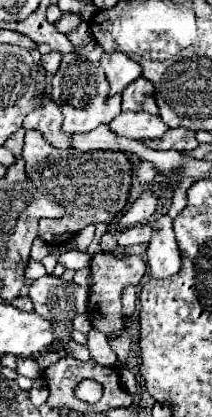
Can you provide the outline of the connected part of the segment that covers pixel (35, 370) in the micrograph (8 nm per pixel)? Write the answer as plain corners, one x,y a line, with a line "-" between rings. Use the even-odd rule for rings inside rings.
18,358
18,374
30,378
30,380
38,380
40,378
40,366
36,360
32,358

